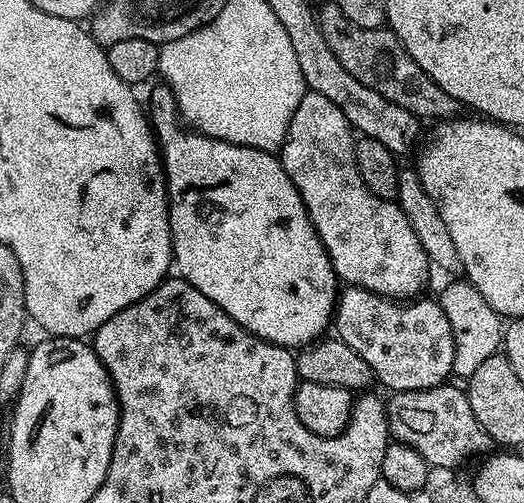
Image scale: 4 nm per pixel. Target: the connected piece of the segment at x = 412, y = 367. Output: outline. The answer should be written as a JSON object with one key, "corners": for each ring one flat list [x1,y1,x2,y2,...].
{"corners":[[346,286,339,293,338,305,334,308,333,329,344,344,358,352,370,367,373,377,387,386,387,391,427,390,443,385,453,375,456,344,453,340,452,324,448,322,444,308,438,300,419,296,413,300,385,298,359,286]]}

